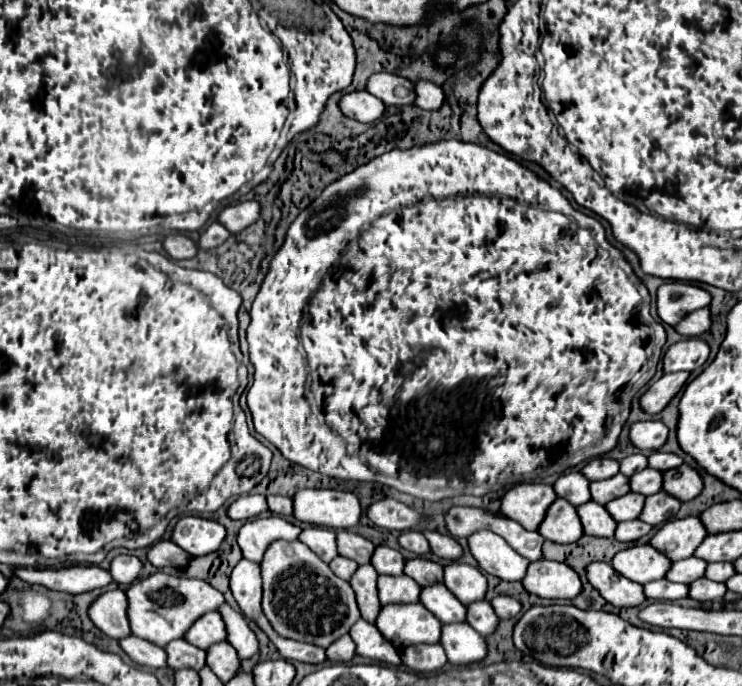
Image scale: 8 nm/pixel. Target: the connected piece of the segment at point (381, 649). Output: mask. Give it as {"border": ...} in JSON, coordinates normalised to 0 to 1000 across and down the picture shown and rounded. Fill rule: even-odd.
{"border":[[[481,904],[478,913],[473,915],[473,930],[481,939],[481,953],[508,962],[508,965],[519,965],[519,968],[530,968],[530,971],[540,971],[540,953],[538,948],[522,936],[522,930],[516,930],[516,924],[508,918],[505,910],[497,910],[492,904]]]}

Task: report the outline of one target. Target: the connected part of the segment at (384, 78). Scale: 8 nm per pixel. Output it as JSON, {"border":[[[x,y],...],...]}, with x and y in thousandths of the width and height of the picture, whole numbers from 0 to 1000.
{"border":[[[503,108],[495,120],[495,134],[513,143],[522,155],[557,155],[559,125],[549,114],[532,108]]]}

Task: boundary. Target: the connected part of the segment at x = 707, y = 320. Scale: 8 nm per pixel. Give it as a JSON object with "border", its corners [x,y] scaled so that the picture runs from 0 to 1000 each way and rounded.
{"border":[[[950,446],[950,449],[942,449],[942,452],[926,458],[926,464],[920,464],[920,466],[910,475],[910,481],[918,484],[920,490],[942,490],[942,487],[947,487],[950,481],[956,481],[956,475],[958,475],[958,455],[956,455],[956,449]]]}

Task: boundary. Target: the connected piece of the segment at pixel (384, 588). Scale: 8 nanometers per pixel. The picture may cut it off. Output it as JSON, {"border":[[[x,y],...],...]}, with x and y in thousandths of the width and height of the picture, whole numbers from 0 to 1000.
{"border":[[[511,840],[508,845],[513,880],[554,880],[565,878],[567,854],[543,840]]]}

